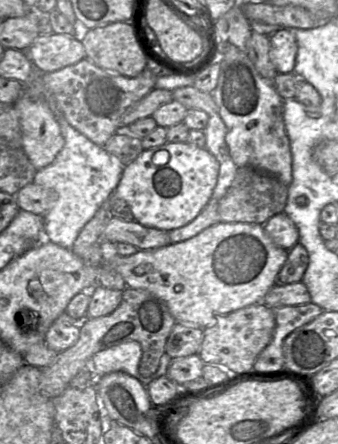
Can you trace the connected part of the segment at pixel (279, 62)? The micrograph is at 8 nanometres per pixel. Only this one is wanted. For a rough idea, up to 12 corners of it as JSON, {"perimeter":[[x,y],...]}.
{"perimeter":[[292,30],[269,39],[277,73],[294,73],[298,46]]}

